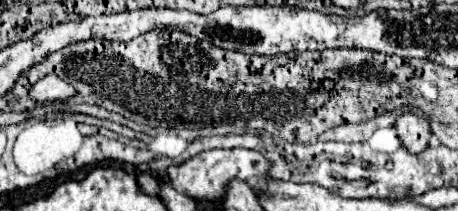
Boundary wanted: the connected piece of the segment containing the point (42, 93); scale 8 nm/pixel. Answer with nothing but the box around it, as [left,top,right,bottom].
[30,75,76,103]

